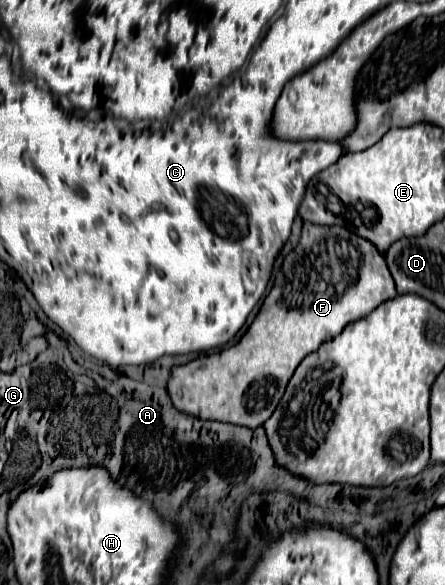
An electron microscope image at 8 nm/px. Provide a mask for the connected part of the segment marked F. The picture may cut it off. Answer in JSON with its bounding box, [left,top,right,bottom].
[168,222,398,428]

